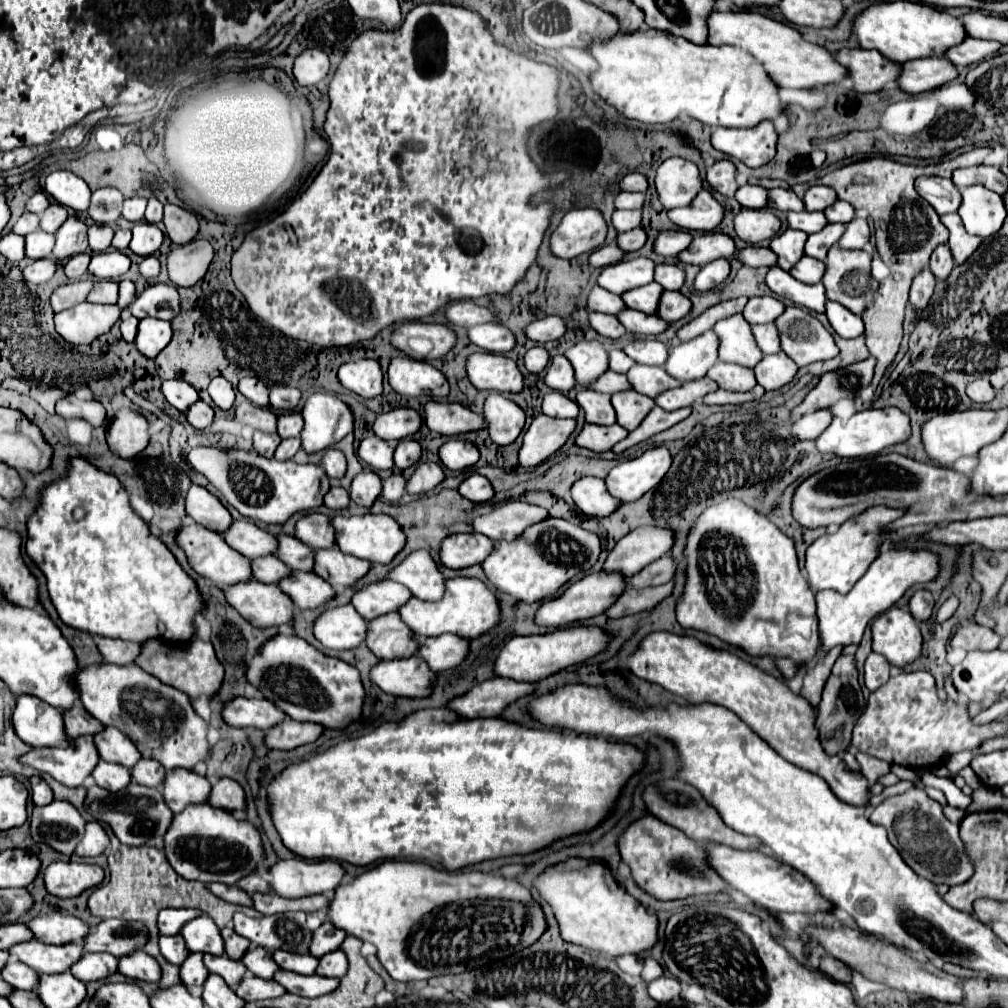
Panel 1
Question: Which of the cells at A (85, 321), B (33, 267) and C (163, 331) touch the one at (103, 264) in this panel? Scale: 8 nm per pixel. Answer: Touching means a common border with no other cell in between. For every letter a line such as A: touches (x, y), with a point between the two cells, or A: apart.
A: apart
B: apart
C: apart

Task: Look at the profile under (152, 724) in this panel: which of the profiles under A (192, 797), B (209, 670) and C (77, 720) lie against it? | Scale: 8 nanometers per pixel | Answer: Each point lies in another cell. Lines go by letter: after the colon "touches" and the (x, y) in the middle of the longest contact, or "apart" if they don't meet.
A: touches (180, 767)
B: touches (162, 680)
C: touches (91, 713)

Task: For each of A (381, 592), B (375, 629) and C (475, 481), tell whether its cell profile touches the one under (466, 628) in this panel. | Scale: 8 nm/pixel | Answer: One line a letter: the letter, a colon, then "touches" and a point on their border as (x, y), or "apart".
A: touches (404, 604)
B: touches (407, 626)
C: apart

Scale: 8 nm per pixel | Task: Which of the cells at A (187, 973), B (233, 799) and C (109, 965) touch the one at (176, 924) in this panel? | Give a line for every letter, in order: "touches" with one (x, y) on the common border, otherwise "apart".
A: apart
B: apart
C: apart

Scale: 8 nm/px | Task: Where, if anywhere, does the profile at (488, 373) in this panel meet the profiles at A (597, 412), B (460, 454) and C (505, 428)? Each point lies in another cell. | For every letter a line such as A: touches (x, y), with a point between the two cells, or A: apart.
A: apart
B: apart
C: touches (497, 392)

